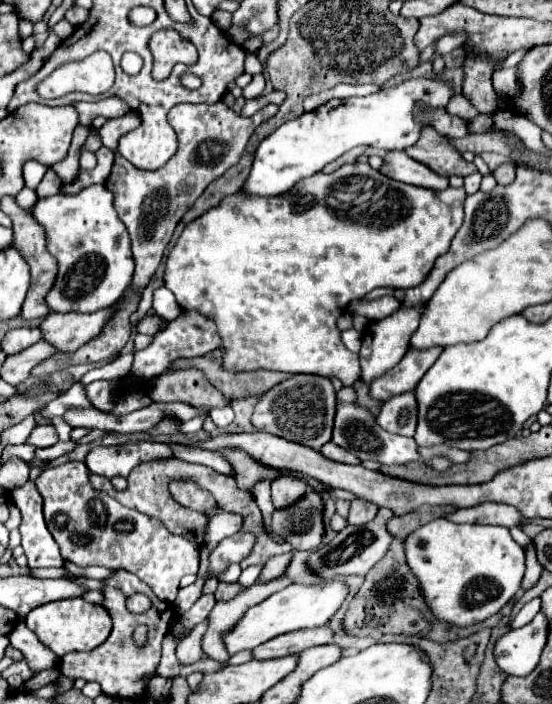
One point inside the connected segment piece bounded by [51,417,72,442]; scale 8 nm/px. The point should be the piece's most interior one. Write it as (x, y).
(63, 429)

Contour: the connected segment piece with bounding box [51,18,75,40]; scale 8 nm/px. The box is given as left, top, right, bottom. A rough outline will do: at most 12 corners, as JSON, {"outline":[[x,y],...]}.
{"outline":[[65,18],[51,28],[61,40],[69,38],[75,30]]}

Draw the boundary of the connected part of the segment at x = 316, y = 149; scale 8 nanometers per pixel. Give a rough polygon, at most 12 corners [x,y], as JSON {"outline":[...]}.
{"outline":[[411,78],[331,100],[279,126],[245,194],[279,196],[355,146],[405,150],[413,106],[445,108],[451,82]]}

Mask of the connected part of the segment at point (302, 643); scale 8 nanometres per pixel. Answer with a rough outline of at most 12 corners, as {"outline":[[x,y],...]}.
{"outline":[[329,626],[295,630],[257,646],[259,660],[299,654],[329,644]]}

